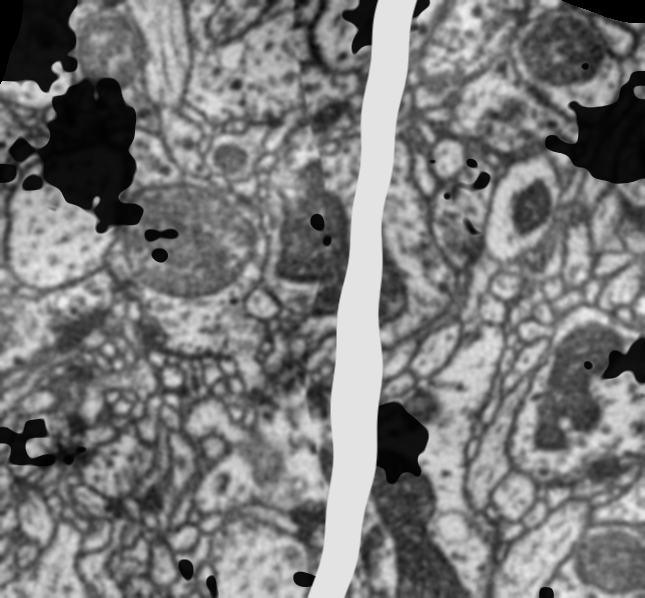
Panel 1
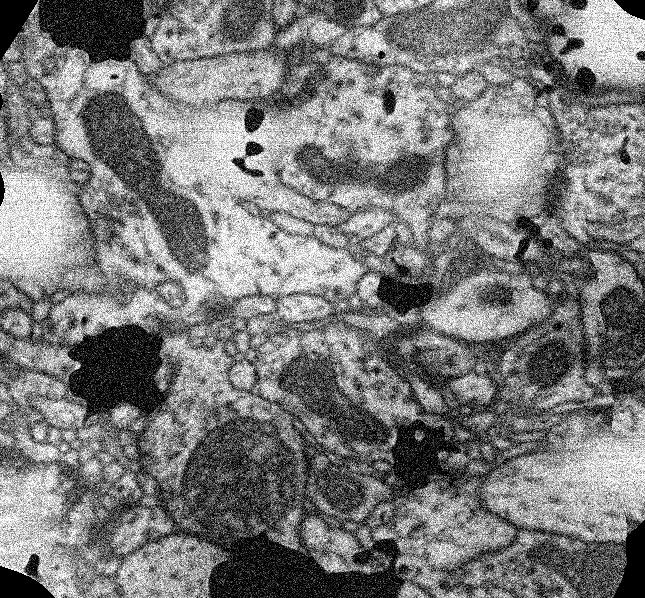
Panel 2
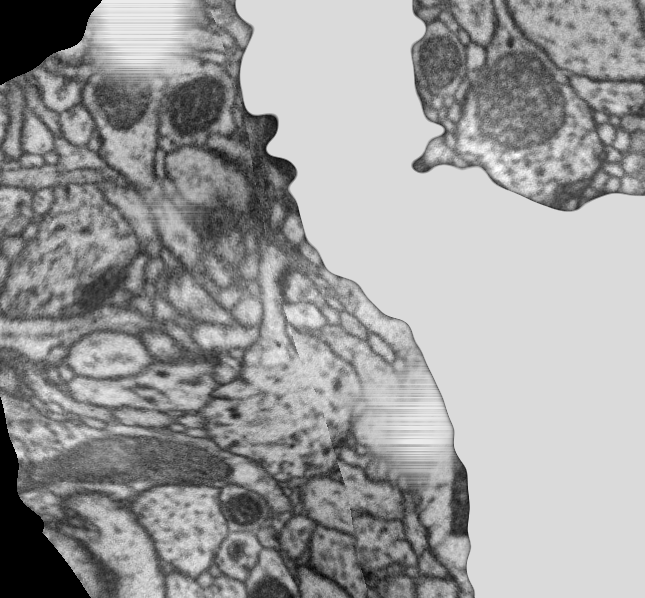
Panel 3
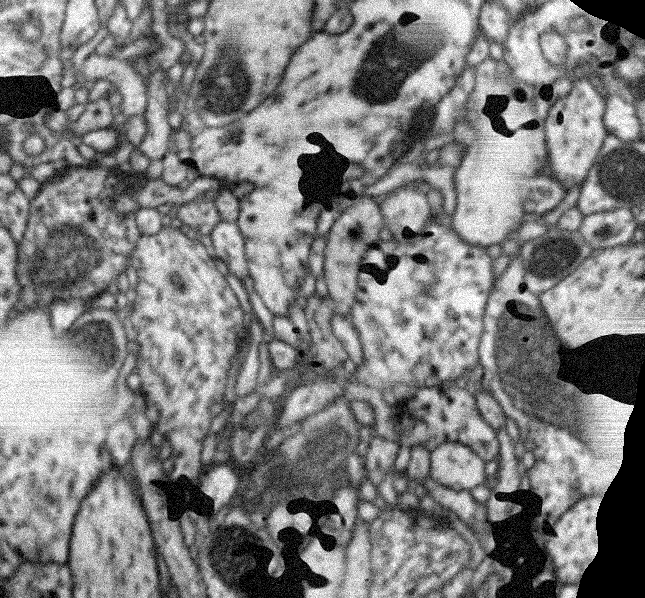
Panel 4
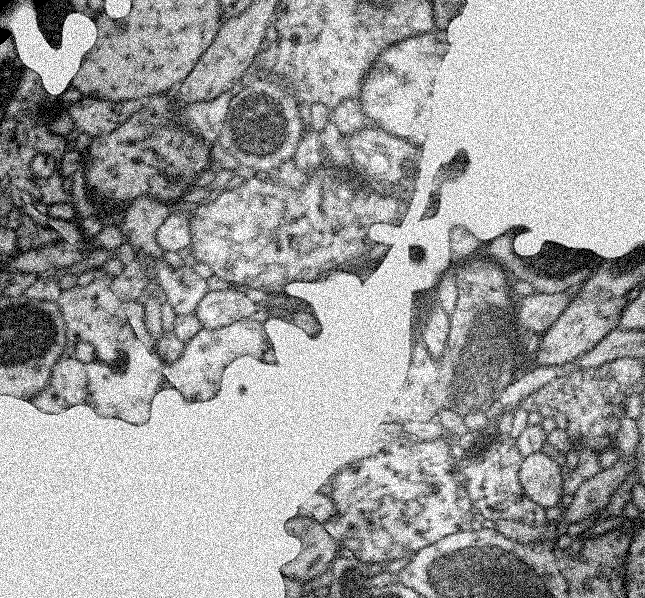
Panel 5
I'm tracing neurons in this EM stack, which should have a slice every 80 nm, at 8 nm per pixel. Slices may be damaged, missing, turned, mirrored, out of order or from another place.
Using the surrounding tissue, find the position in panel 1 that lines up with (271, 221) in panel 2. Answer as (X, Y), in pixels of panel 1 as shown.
(479, 432)

